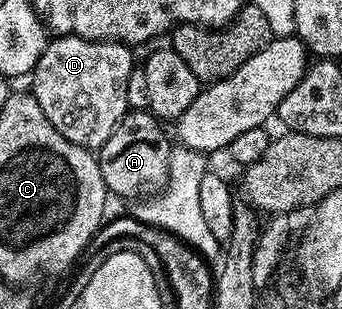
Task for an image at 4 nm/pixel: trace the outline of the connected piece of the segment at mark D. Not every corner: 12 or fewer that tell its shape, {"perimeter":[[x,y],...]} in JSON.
{"perimeter":[[53,38],[30,94],[68,142],[106,145],[129,111],[126,43]]}

